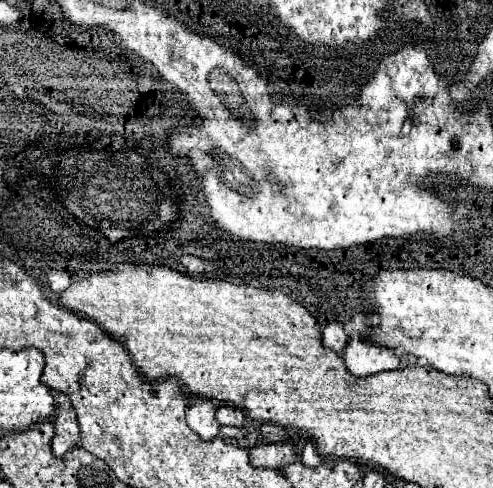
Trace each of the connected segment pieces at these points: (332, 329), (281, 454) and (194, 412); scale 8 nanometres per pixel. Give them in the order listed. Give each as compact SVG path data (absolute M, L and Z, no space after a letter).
M339 320L328 322L323 329L323 346L337 352L339 356L345 352L347 334L343 332L343 323Z
M275 442L275 444L263 444L257 448L251 448L251 464L261 468L271 468L281 472L285 466L299 462L299 452L295 444L287 442Z
M209 400L195 402L187 410L187 424L195 434L199 434L201 440L211 440L219 436L219 422L215 420L215 410L215 404Z

